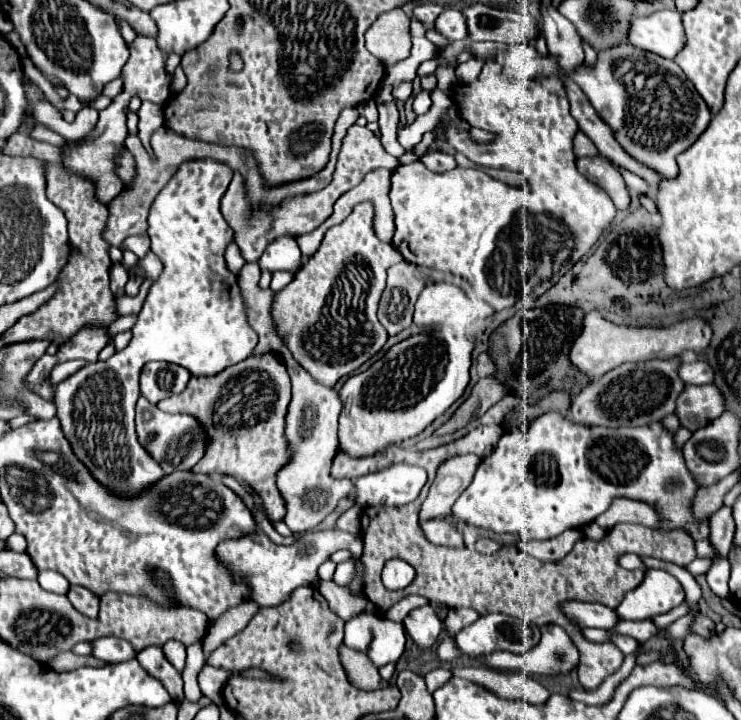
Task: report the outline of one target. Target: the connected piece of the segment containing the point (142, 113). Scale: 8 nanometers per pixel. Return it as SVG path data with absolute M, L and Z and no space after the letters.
M143 101L137 114L138 122L138 136L145 147L149 147L150 137L153 132L163 125L164 115L162 107L151 103L150 101Z

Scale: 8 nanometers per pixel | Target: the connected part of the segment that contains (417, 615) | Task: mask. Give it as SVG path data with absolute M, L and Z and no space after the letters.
M423 605L413 609L405 619L403 625L409 637L419 645L419 649L427 649L435 643L441 633L441 621L431 605Z

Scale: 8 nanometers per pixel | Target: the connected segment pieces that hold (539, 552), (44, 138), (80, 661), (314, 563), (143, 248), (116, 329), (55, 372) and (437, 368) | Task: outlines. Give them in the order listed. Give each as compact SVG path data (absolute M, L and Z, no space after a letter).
M567 529L561 535L549 539L549 541L519 541L519 549L529 553L535 559L541 561L561 561L577 541L581 541L585 535L581 529Z
M37 123L34 126L30 136L38 141L49 143L58 147L61 147L66 143L66 140L64 138L62 139L59 134L40 123Z
M67 651L67 653L59 653L57 657L53 657L47 667L53 671L73 671L79 667L101 667L101 665L105 665L105 663L95 657L79 657L79 655L73 655L71 651Z
M339 529L331 531L309 531L297 539L295 545L275 545L263 531L247 533L237 539L223 541L215 547L217 561L233 575L235 581L245 583L249 587L249 601L259 607L279 607L289 601L291 593L303 585L319 585L317 569L321 563L329 559L331 553L347 549L353 559L359 559L363 553L363 539L353 533L345 533Z
M135 235L135 237L127 237L121 245L121 249L133 251L139 259L143 259L149 251L149 237L147 235Z
M137 314L119 317L119 319L109 327L109 339L113 339L117 333L123 333L123 331L131 330L136 321Z
M67 361L67 363L59 363L59 365L55 365L55 367L51 369L51 373L49 373L49 381L51 381L51 385L61 383L61 381L67 379L69 375L73 375L77 369L81 369L83 365L85 365L85 361Z
M419 333L393 345L379 361L375 361L361 375L349 377L339 389L339 399L343 403L339 415L339 451L349 457L361 459L383 453L389 445L397 445L405 439L419 435L429 423L433 423L463 395L469 383L471 351L473 341L469 337L459 337L451 343L441 343L429 333Z

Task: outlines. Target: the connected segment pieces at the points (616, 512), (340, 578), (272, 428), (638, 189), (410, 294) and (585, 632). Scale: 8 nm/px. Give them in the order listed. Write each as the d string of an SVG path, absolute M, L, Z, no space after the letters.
M615 499L615 503L611 503L611 507L599 515L595 523L603 529L611 529L617 523L641 523L655 529L661 525L661 521L663 519L659 511L655 511L655 507L649 503L635 499Z
M349 559L349 561L343 561L343 563L337 565L333 581L341 583L341 585L347 585L347 583L353 581L353 577L355 577L355 563L353 563L353 559Z
M263 355L227 367L213 377L193 377L183 393L165 399L157 407L165 413L187 413L201 423L207 435L207 451L191 469L193 473L233 475L255 491L271 521L281 521L285 507L275 487L275 471L287 461L283 417L290 399L291 381L286 367L275 355Z
M622 167L618 168L623 178L625 179L625 183L631 197L631 204L636 201L635 199L637 199L637 196L640 194L649 194L649 188L642 178L623 169Z
M401 261L387 271L387 287L381 295L377 315L389 335L397 335L411 325L413 305L429 279L449 281L443 279L443 273L439 271L429 267L415 267L407 261Z
M583 628L582 633L583 637L587 639L587 641L593 641L593 643L597 643L597 641L609 641L609 633L605 631L605 629L596 629L596 628Z

